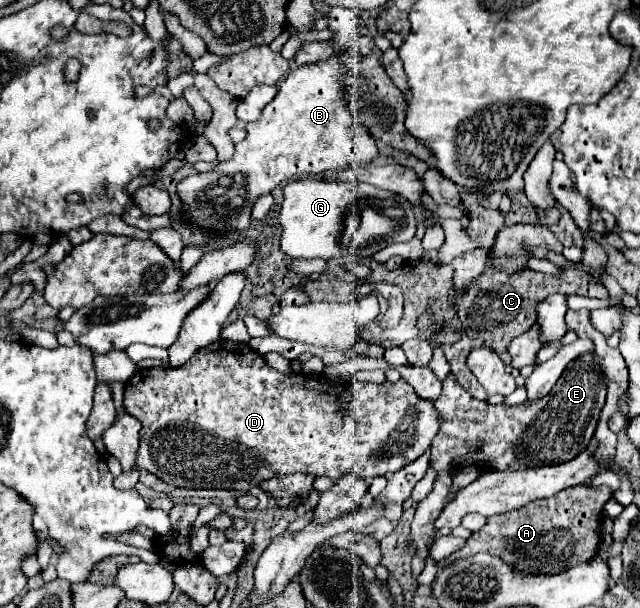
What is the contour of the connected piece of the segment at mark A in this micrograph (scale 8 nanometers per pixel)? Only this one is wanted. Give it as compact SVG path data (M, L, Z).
M578 484L558 492L552 498L534 500L520 510L492 516L480 532L468 538L462 550L448 558L448 562L478 552L488 552L510 564L516 564L520 570L550 574L582 564L584 560L592 560L596 556L596 548L602 542L602 528L596 514L604 510L604 504L610 500L610 496L610 486L592 488L586 484Z

